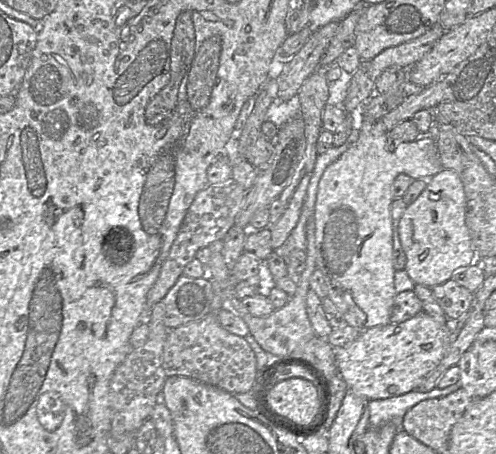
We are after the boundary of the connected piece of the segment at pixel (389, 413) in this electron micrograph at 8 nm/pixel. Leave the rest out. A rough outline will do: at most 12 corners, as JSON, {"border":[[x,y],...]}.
{"border":[[456,383],[428,392],[368,402],[370,427],[394,424],[402,429],[405,413],[419,402],[447,396],[460,388]]}

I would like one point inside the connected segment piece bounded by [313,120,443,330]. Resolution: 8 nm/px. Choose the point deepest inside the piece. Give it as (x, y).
(353, 224)

